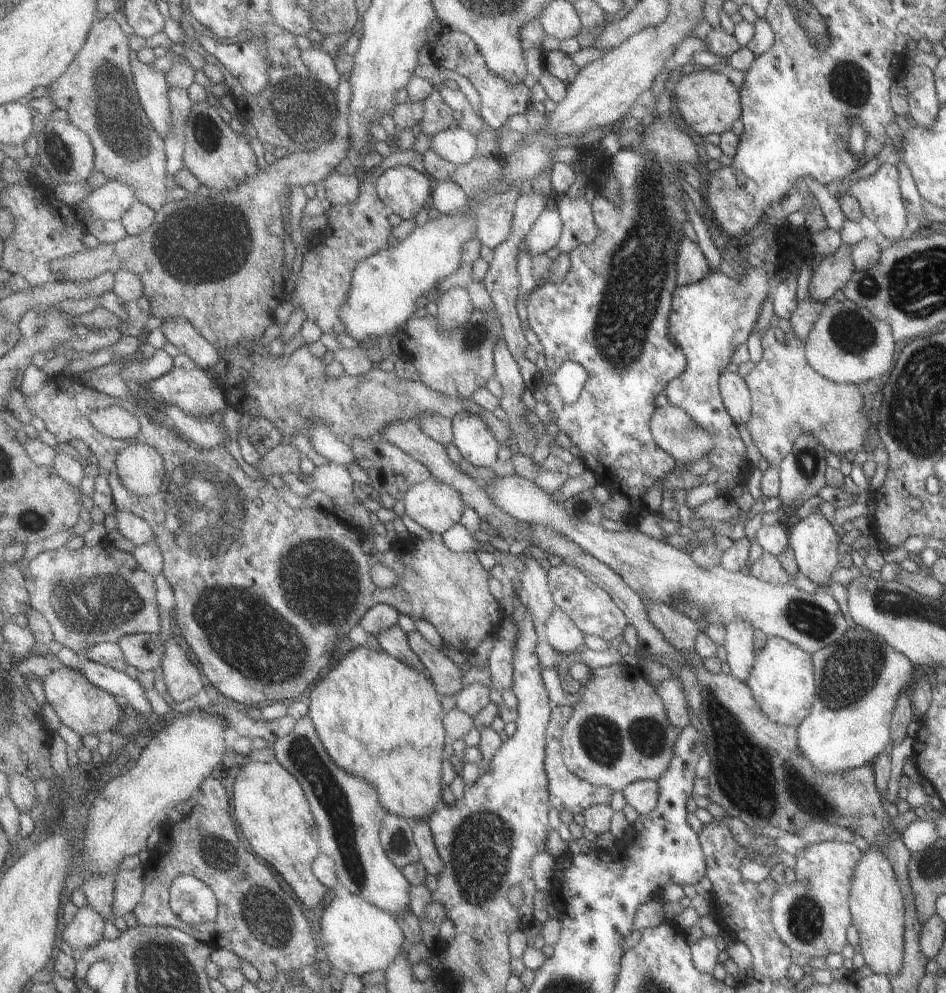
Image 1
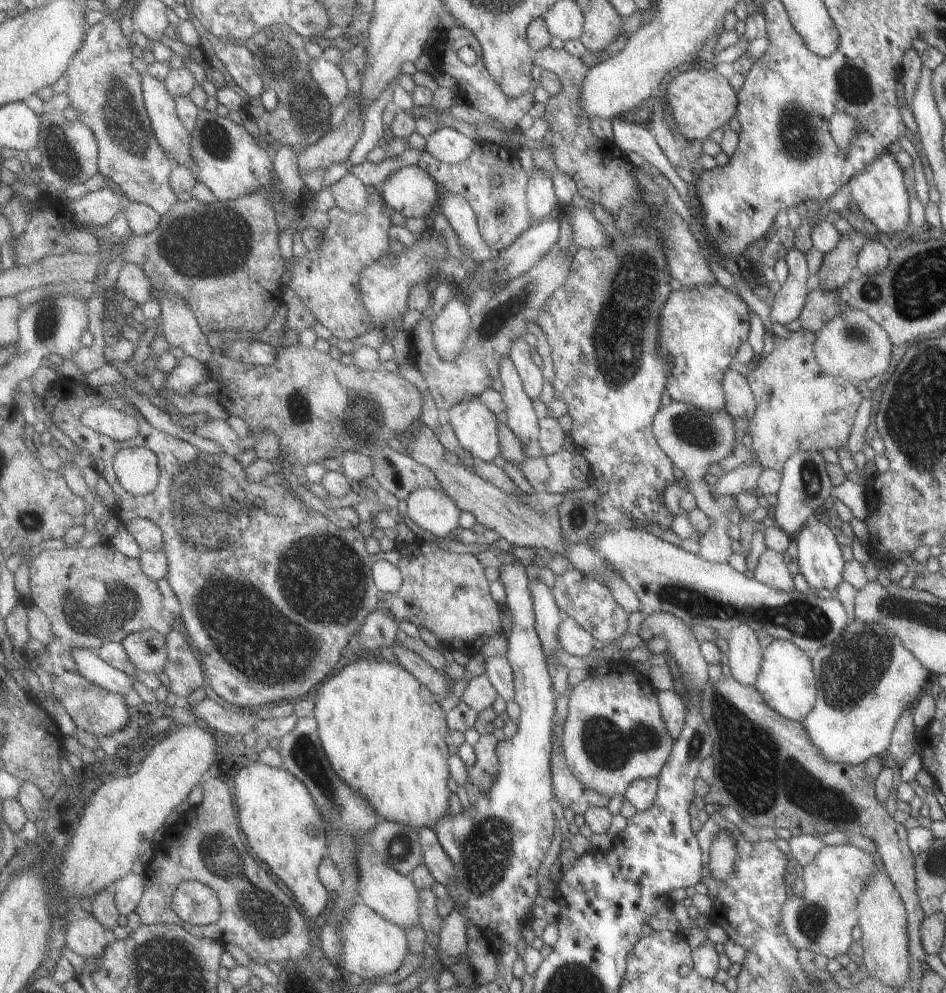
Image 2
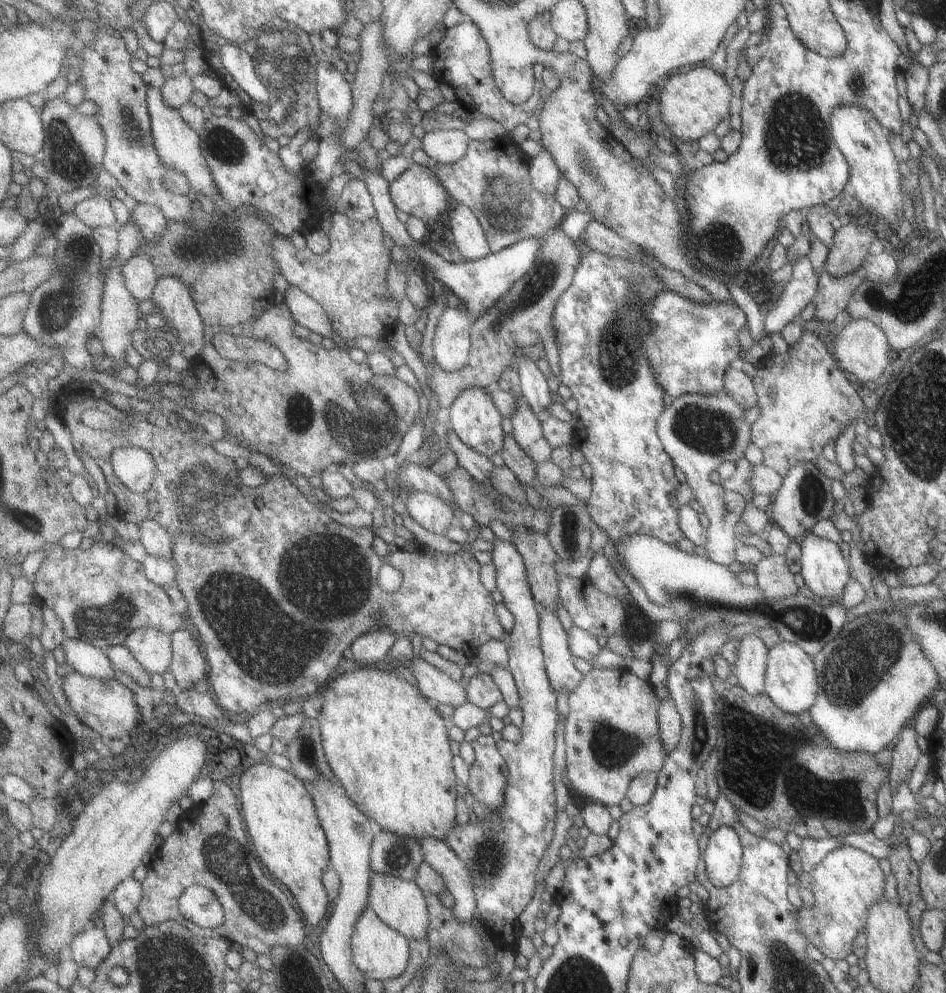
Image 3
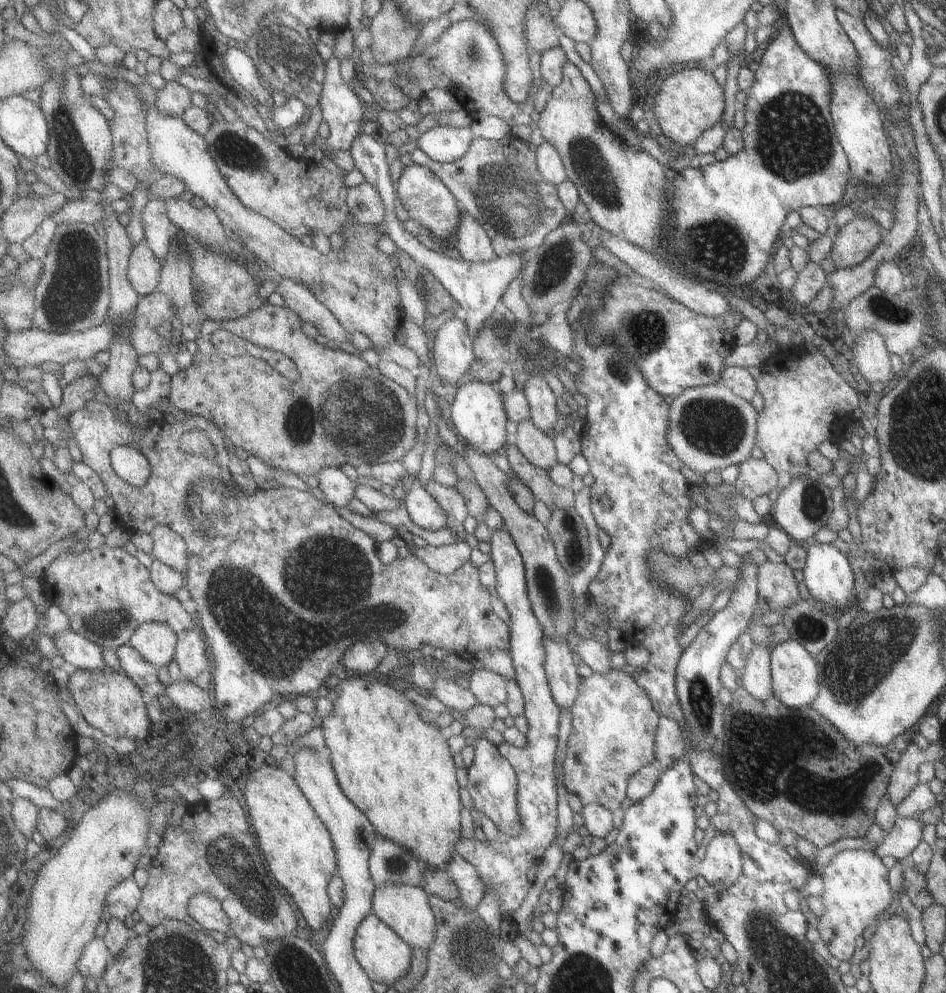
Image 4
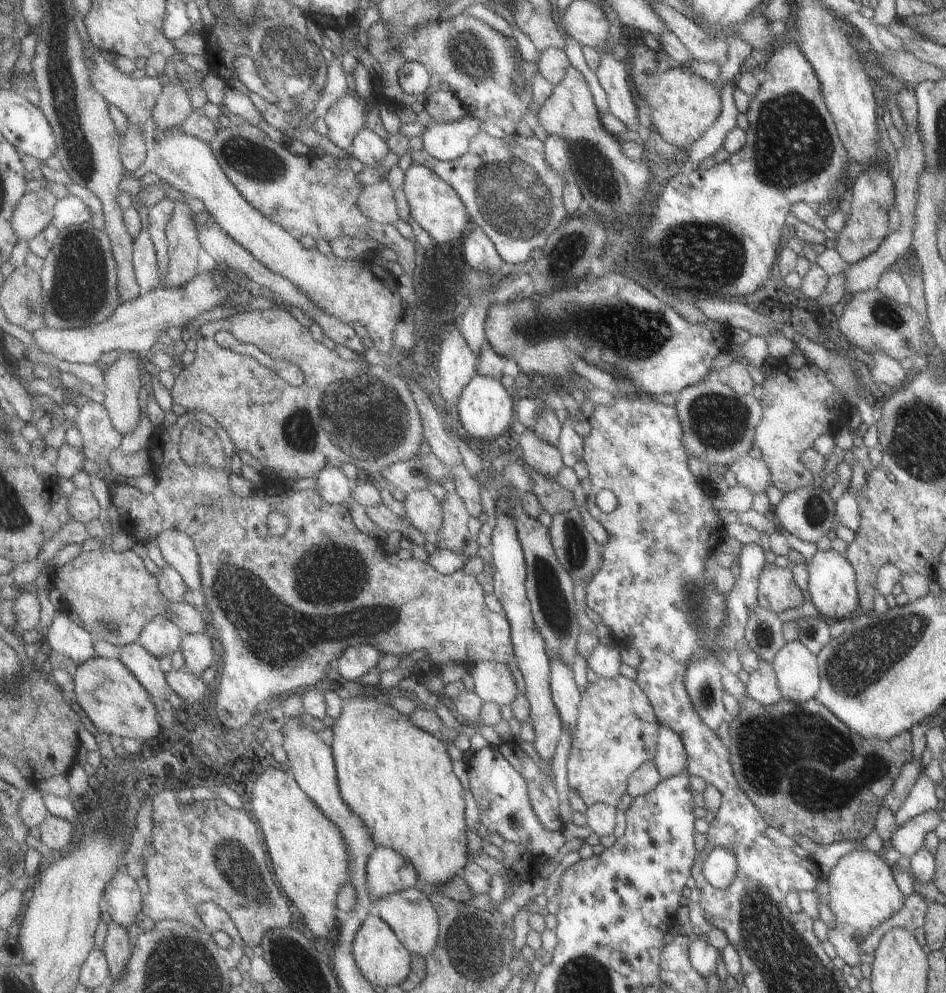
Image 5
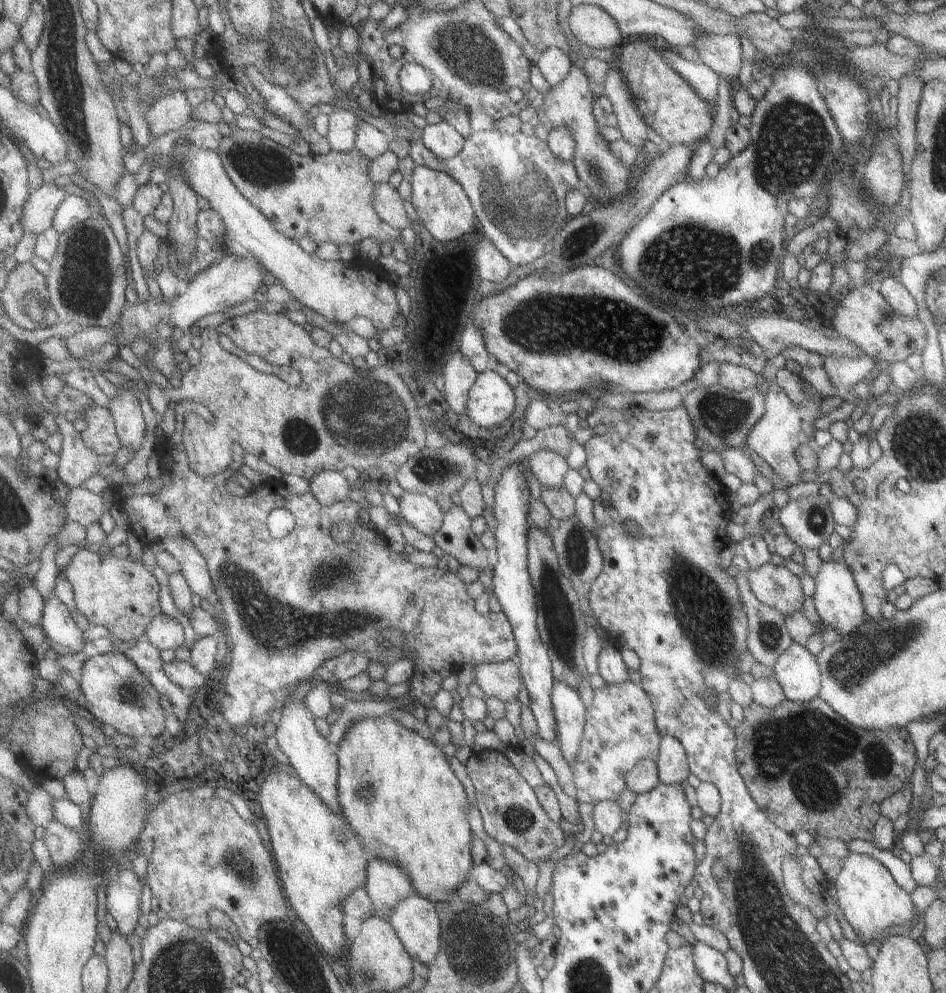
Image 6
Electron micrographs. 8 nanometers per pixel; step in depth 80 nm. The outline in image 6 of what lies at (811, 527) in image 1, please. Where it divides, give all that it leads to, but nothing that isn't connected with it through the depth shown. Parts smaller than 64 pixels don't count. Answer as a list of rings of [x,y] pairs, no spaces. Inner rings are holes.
[[[830,558],[828,561],[820,561],[819,568],[813,576],[814,590],[811,596],[815,611],[819,615],[820,623],[824,628],[832,628],[840,636],[849,636],[855,632],[863,620],[866,619],[865,610],[861,606],[859,591],[855,587],[851,570],[842,560]]]

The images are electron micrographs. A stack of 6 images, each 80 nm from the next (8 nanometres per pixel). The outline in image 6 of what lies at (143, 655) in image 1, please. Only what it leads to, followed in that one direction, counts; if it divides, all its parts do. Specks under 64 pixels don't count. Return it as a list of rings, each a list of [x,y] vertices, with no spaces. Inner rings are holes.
[[[161,614],[149,624],[148,631],[144,633],[145,641],[153,644],[159,650],[176,650],[185,646],[185,628],[175,618]]]

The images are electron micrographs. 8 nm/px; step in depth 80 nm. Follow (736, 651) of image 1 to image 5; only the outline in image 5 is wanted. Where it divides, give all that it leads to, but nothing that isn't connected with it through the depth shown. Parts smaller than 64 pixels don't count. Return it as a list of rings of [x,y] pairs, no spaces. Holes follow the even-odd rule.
[[[756,659],[756,666],[748,672],[745,694],[760,704],[771,705],[782,700],[775,684],[774,673],[769,662]]]

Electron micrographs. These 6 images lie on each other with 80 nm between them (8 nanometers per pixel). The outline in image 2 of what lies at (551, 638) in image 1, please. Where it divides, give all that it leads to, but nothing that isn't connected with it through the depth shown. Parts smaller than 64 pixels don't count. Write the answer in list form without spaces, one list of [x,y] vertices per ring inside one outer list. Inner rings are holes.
[[[564,615],[560,626],[559,638],[562,649],[569,654],[585,657],[595,649],[595,637],[585,630],[574,618]]]

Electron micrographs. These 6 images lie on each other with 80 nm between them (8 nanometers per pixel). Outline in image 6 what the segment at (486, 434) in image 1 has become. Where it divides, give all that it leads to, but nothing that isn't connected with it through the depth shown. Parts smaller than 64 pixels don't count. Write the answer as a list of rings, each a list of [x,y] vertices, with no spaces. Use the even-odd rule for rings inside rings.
[[[502,370],[481,373],[467,394],[465,414],[477,427],[498,427],[508,418],[513,419],[515,390],[504,378]]]

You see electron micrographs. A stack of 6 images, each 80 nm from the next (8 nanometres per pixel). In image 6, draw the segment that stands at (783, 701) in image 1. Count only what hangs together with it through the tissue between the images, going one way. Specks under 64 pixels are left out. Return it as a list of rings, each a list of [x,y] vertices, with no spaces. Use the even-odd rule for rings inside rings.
[[[792,643],[772,665],[772,675],[783,692],[784,699],[805,703],[816,697],[820,688],[820,675],[816,658],[804,646]]]

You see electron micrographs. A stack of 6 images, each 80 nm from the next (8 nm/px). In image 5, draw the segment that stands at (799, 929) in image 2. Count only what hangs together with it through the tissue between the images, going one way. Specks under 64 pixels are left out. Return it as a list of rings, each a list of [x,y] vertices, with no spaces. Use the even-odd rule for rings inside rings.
[[[864,848],[854,849],[843,854],[835,864],[827,870],[823,876],[828,886],[827,895],[824,898],[833,924],[827,926],[827,942],[835,950],[835,955],[843,963],[851,966],[859,966],[857,956],[858,944],[855,938],[865,937],[870,934],[875,926],[885,923],[903,906],[906,900],[896,888],[890,866],[877,853],[872,853]]]

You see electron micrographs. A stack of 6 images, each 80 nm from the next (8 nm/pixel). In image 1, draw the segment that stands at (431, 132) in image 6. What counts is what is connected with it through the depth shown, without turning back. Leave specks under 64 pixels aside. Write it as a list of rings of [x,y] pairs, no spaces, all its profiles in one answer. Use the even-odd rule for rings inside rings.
[[[451,127],[431,138],[430,147],[441,158],[456,165],[471,162],[477,154],[477,138],[461,127]]]

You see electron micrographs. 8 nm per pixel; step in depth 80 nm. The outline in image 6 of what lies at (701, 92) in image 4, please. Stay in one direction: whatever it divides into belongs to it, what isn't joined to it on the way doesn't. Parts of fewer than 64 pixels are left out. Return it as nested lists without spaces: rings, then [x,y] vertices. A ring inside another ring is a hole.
[[[642,38],[619,48],[616,56],[619,61],[619,69],[625,74],[625,79],[628,80],[627,85],[634,96],[634,101],[643,121],[661,136],[664,143],[669,147],[695,144],[699,140],[703,140],[707,132],[713,128],[715,119],[713,118],[713,106],[709,106],[709,102],[699,96],[699,90],[692,86],[689,80],[685,80],[676,69],[665,64],[665,60],[659,56],[659,50],[655,50],[655,46],[657,44]]]

